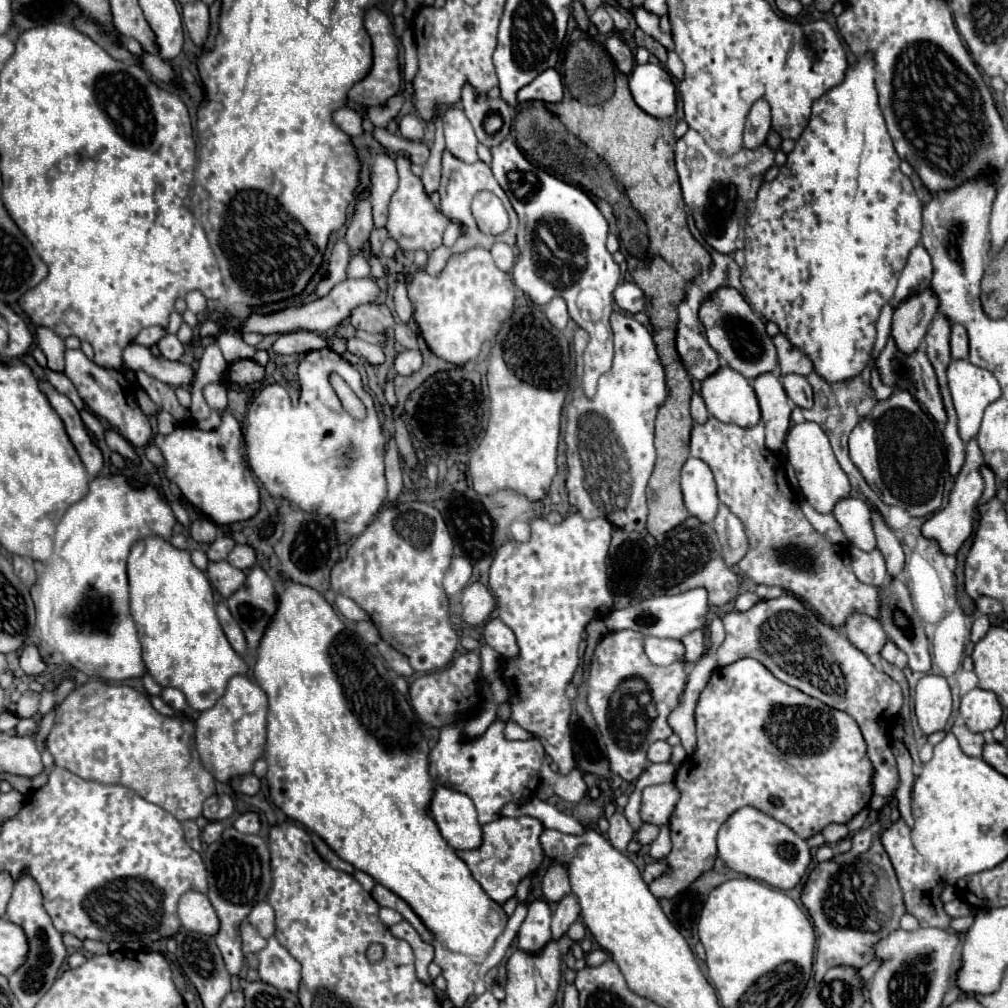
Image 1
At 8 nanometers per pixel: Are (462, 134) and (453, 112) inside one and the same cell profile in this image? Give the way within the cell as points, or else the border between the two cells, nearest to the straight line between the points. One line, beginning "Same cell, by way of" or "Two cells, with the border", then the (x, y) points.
Same cell, by way of (459, 123)

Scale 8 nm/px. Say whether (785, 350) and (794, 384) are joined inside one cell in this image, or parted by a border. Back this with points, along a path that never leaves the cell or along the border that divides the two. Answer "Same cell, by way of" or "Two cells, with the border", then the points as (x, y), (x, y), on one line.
Two cells, with the border (780, 376), (788, 375), (791, 373), (806, 376)

